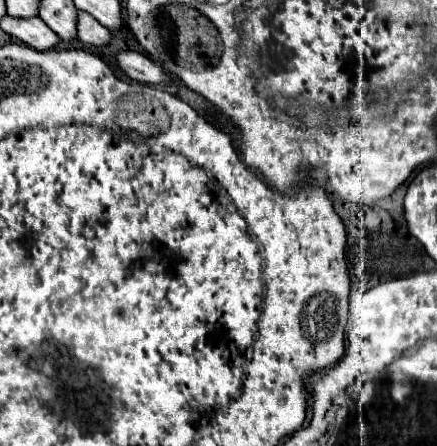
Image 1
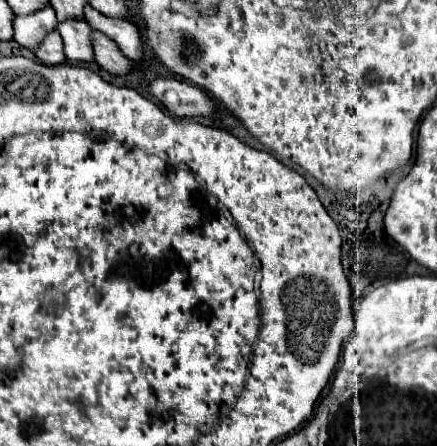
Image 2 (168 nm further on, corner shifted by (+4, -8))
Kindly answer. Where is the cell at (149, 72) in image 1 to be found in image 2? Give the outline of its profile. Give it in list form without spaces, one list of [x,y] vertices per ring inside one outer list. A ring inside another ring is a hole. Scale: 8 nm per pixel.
[[[157,77],[151,83],[149,91],[167,107],[169,113],[179,119],[215,115],[215,103],[211,101],[211,97],[207,97],[199,87],[187,85],[183,81]]]

